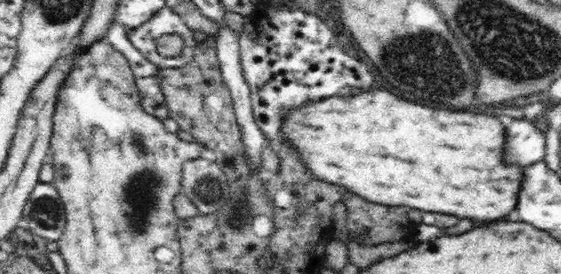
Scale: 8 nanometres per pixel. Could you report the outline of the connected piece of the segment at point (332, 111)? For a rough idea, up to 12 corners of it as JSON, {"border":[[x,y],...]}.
{"border":[[385,90],[291,109],[315,178],[469,220],[515,210],[506,120]]}

